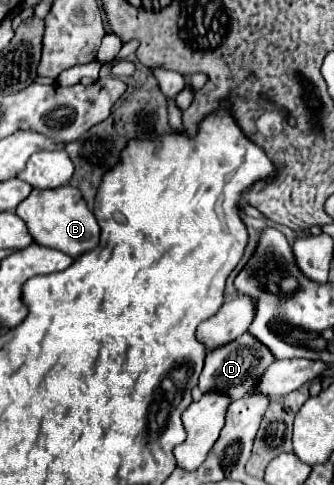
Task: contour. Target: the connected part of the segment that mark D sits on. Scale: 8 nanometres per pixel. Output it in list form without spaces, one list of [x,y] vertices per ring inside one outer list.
[[[245,333],[239,339],[231,341],[229,345],[223,345],[223,347],[215,349],[213,353],[207,353],[205,367],[199,377],[199,387],[201,387],[201,391],[217,389],[217,391],[227,393],[233,399],[241,399],[253,391],[261,373],[267,369],[267,365],[273,363],[273,359],[275,357],[271,355],[271,351],[263,343],[259,343],[249,333]]]

